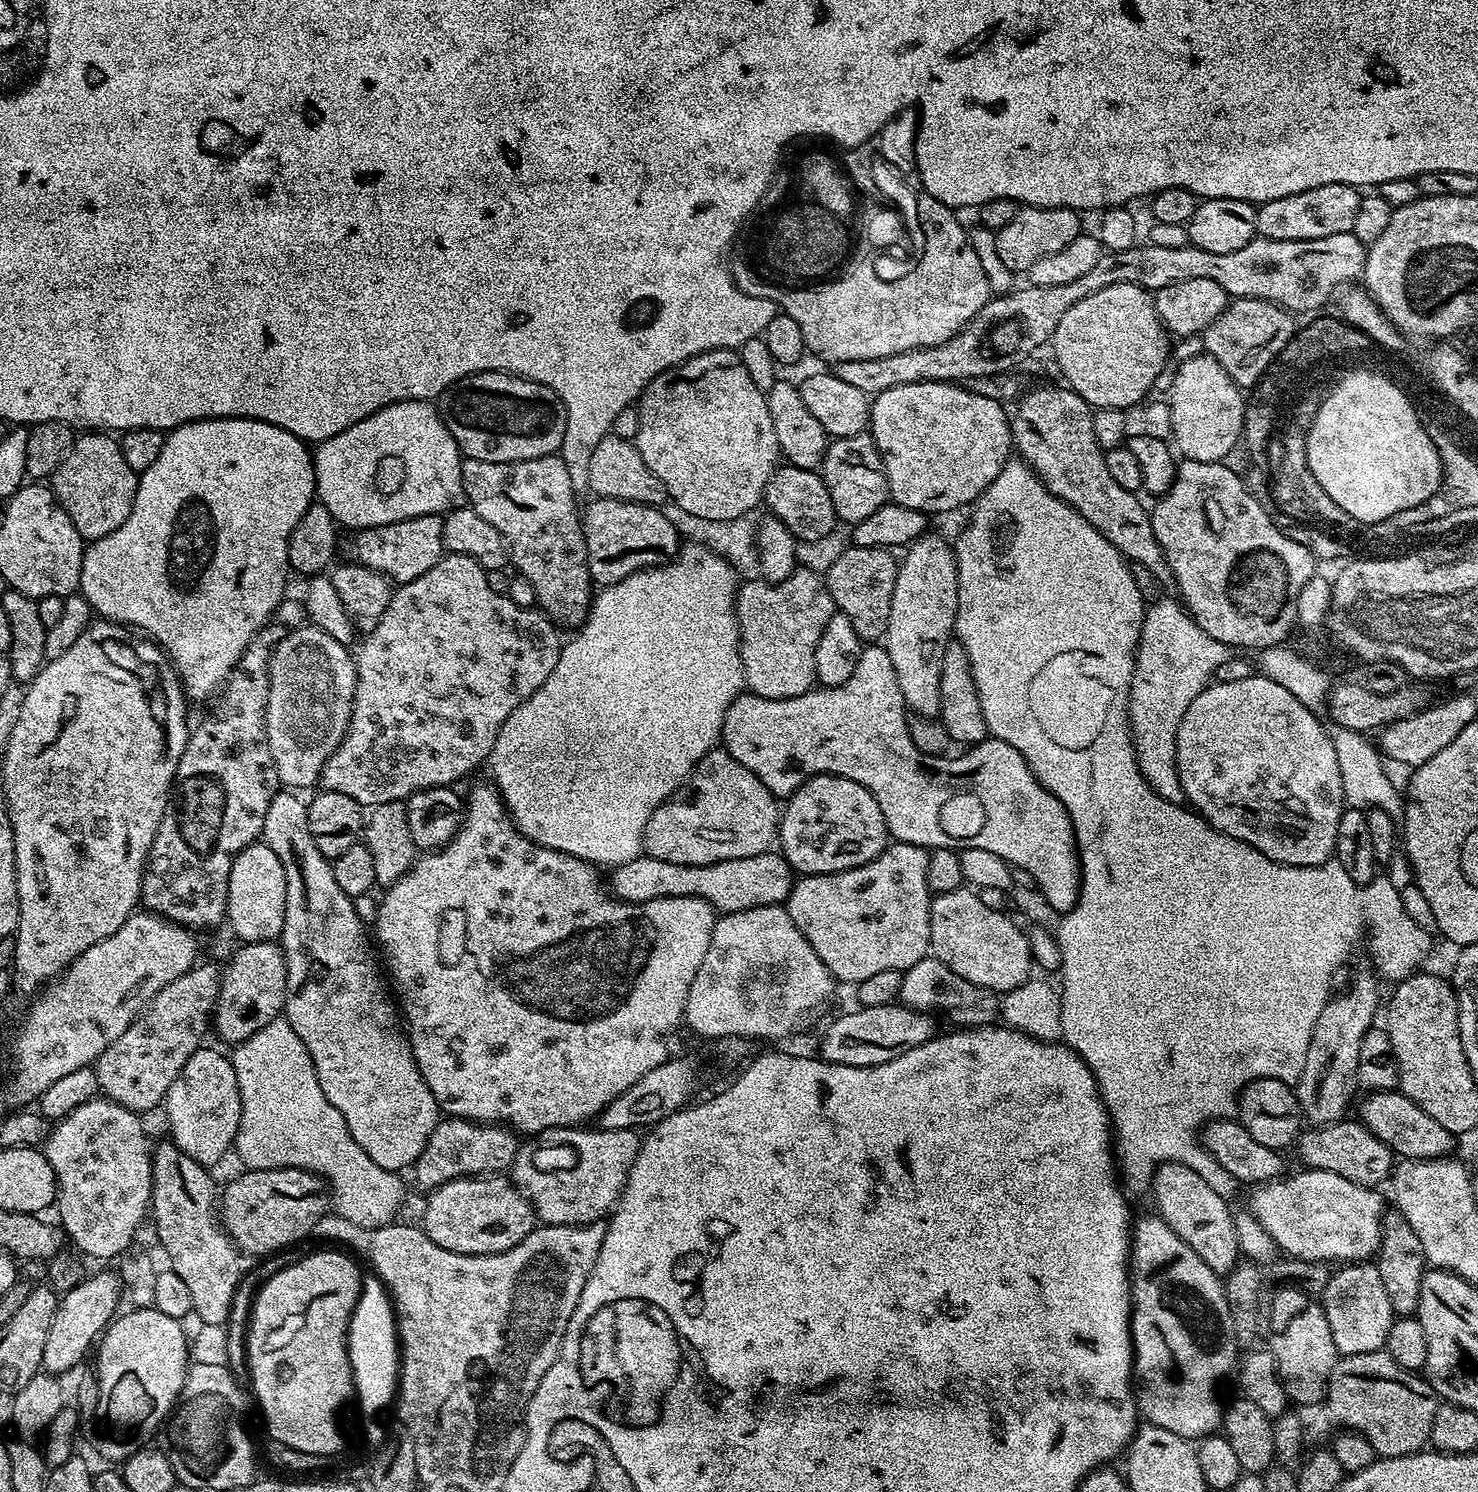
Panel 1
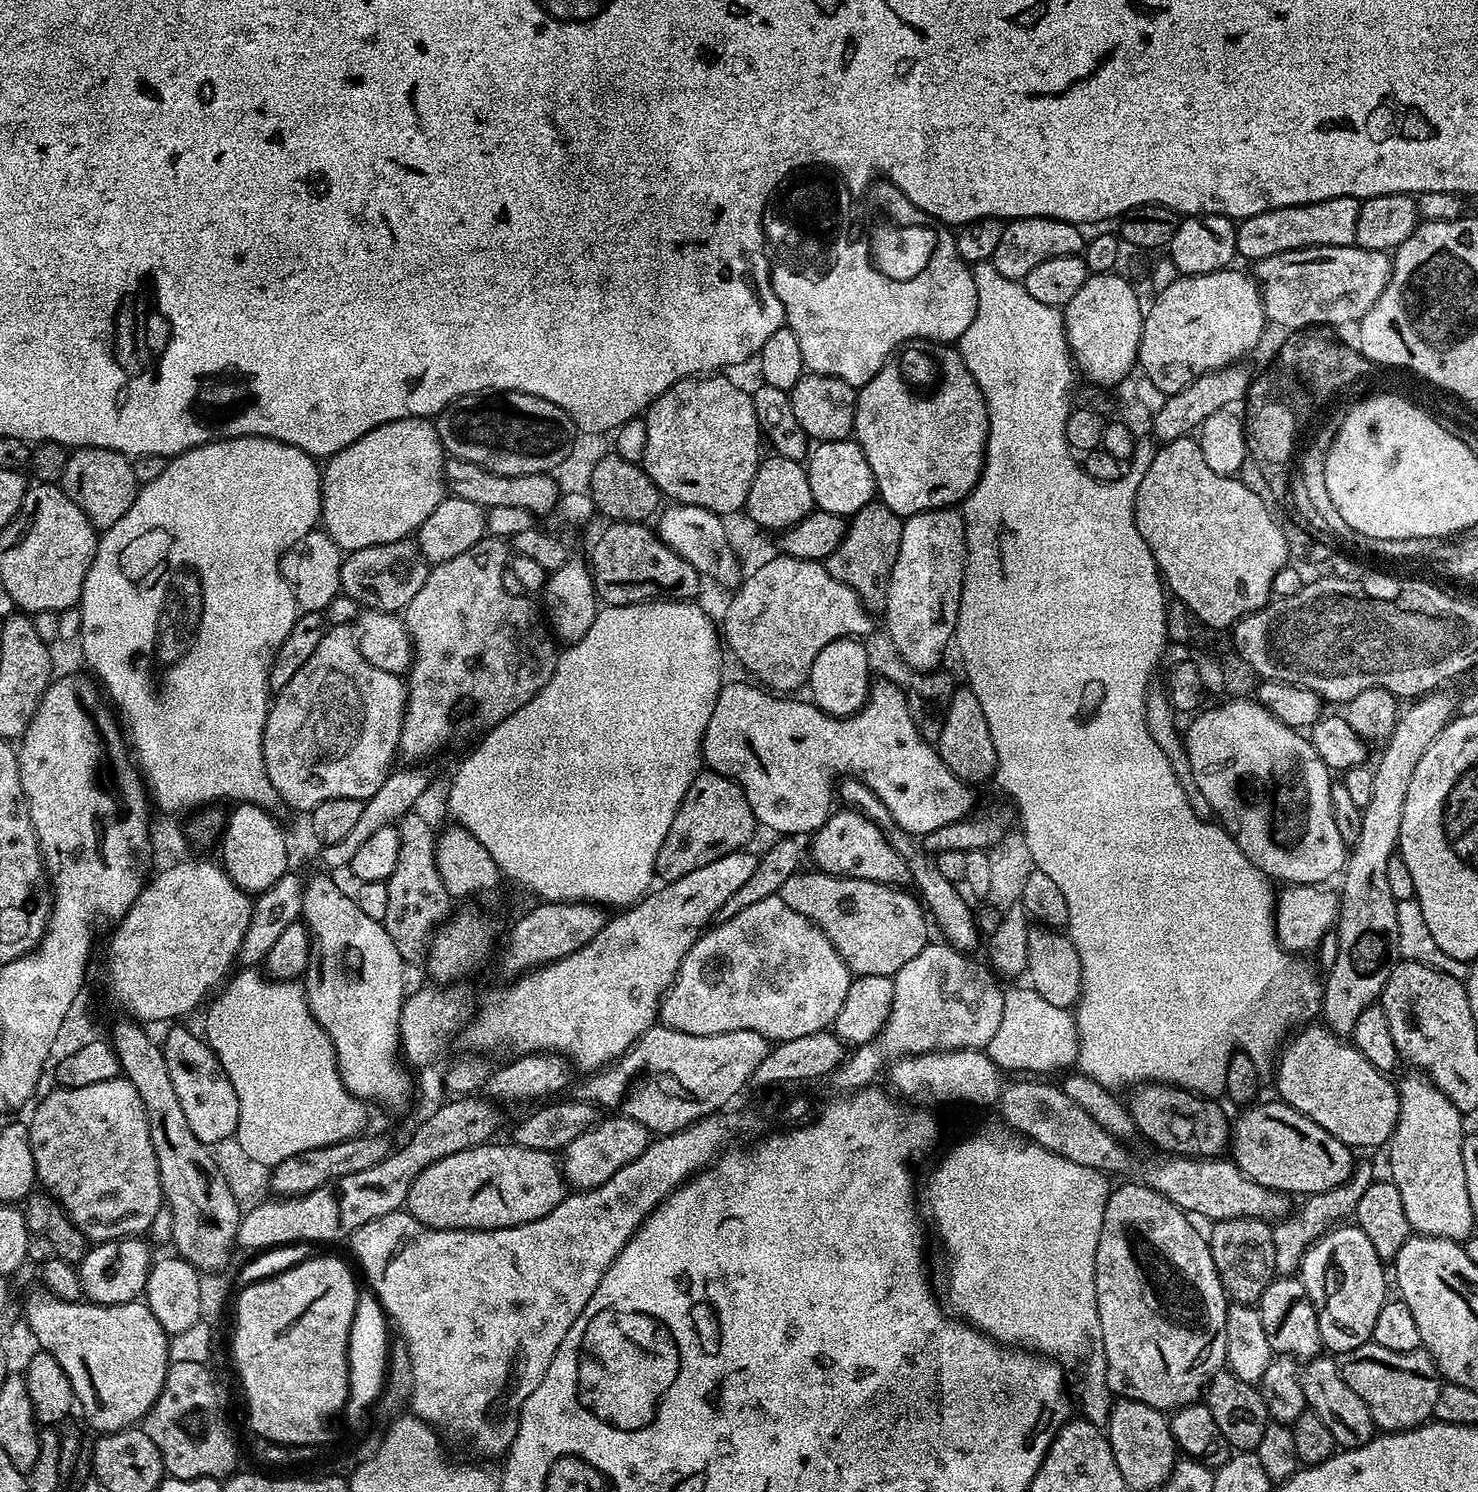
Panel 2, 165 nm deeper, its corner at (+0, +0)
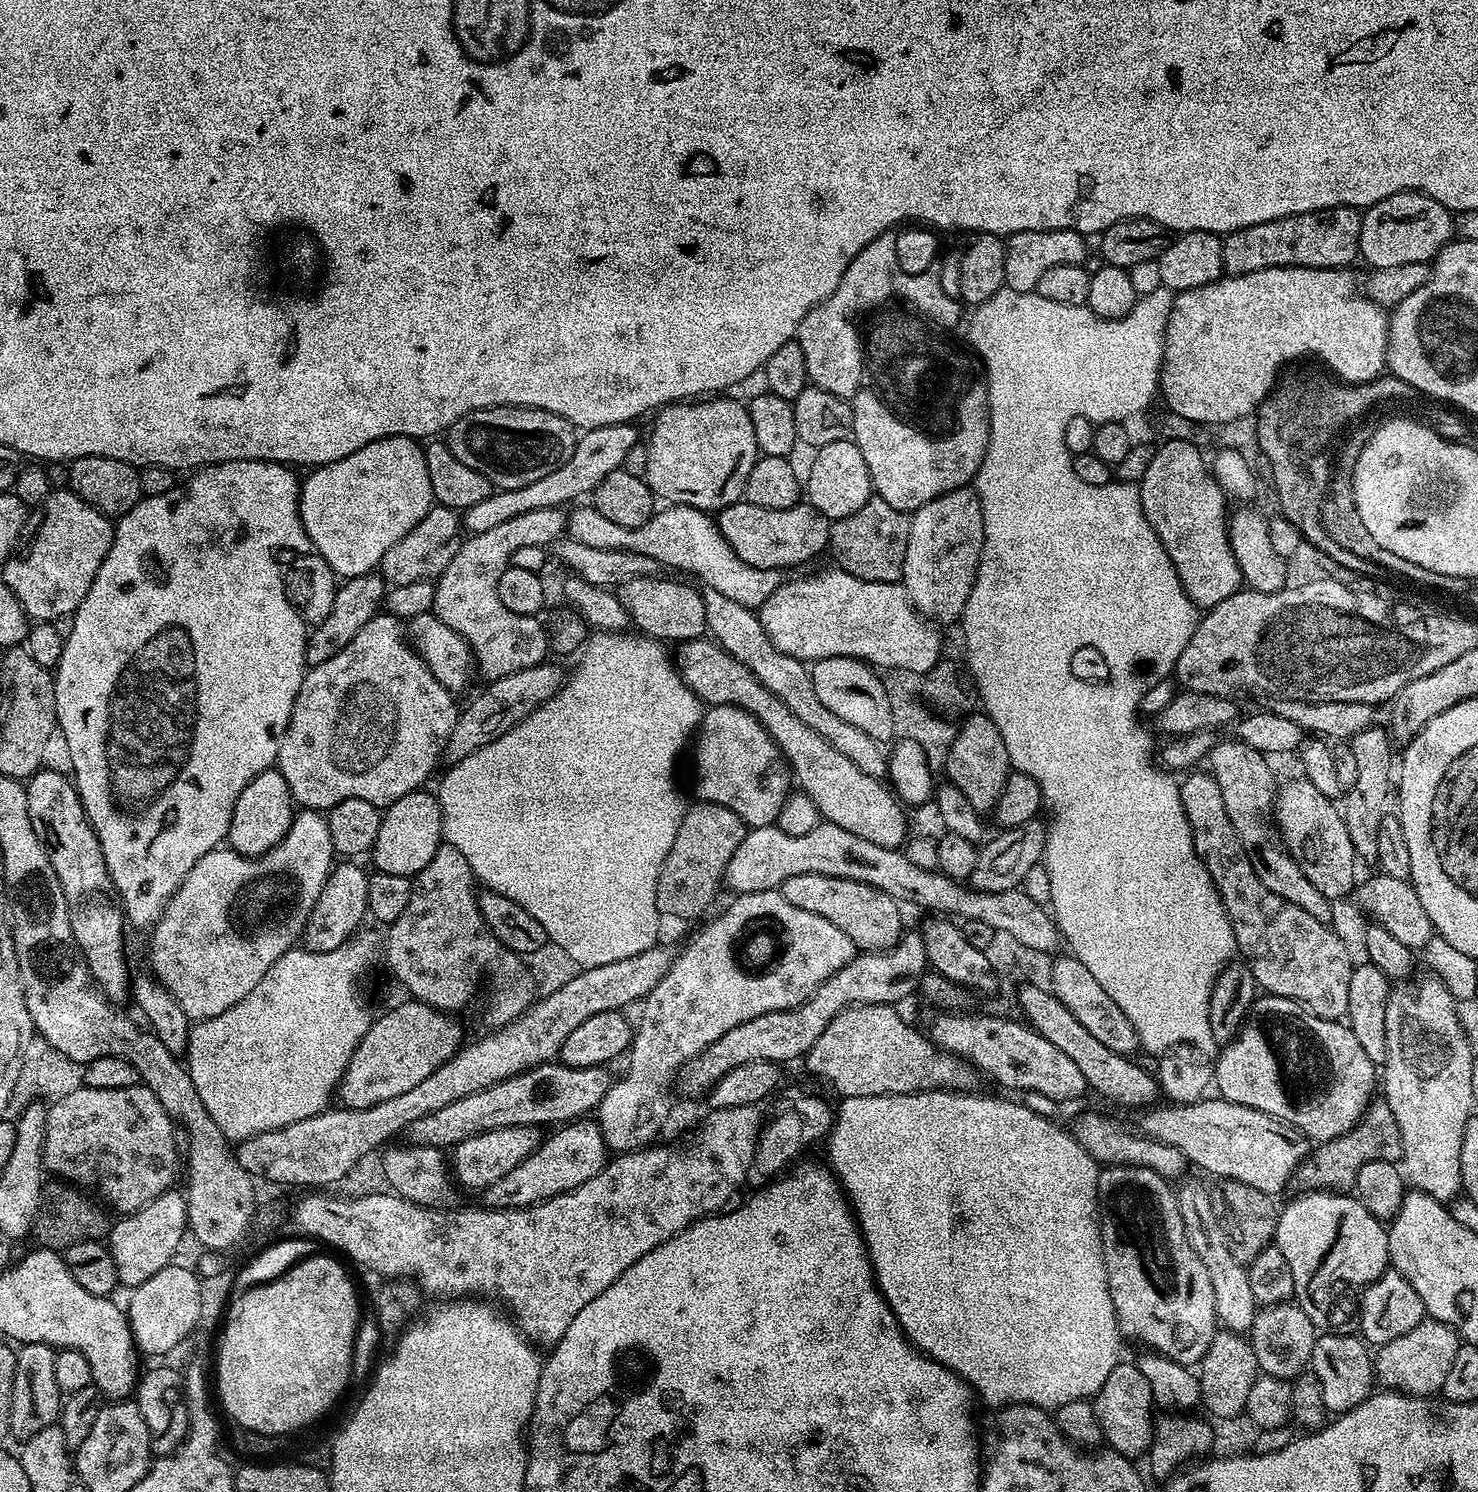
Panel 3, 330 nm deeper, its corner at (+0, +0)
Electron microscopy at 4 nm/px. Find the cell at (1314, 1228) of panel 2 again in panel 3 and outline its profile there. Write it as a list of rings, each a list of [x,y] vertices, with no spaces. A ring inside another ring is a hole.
[[[1372,1102],[1349,1132],[1333,1140],[1317,1143],[1296,1167],[1296,1173],[1288,1179],[1286,1188],[1289,1193],[1292,1191],[1292,1194],[1306,1192],[1348,1194],[1355,1189],[1358,1170],[1362,1170],[1366,1162],[1381,1160],[1395,1164],[1401,1157],[1402,1130],[1398,1130],[1398,1122],[1394,1122],[1390,1106],[1383,1102]]]

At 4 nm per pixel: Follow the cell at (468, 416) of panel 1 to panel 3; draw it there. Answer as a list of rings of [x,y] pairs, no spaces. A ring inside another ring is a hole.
[[[475,408],[448,427],[446,443],[458,462],[466,462],[470,470],[478,470],[502,489],[530,486],[530,482],[558,470],[574,454],[577,435],[569,420],[541,408]]]

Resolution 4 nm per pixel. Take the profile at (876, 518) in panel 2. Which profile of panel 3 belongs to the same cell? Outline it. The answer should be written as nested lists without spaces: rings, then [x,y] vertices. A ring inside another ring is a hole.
[[[873,495],[872,499],[866,502],[866,506],[862,506],[862,510],[854,510],[854,514],[846,518],[831,521],[828,548],[836,559],[833,560],[835,567],[866,582],[897,583],[904,575],[906,542],[910,542],[911,525],[909,513],[894,510],[890,502]]]

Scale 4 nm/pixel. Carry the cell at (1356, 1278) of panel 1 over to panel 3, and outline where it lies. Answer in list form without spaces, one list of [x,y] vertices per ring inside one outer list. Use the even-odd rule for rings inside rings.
[[[1306,1192],[1292,1198],[1276,1217],[1275,1247],[1286,1254],[1290,1274],[1294,1274],[1294,1300],[1317,1330],[1344,1334],[1357,1323],[1361,1295],[1369,1284],[1389,1271],[1387,1227],[1355,1195],[1339,1192]]]

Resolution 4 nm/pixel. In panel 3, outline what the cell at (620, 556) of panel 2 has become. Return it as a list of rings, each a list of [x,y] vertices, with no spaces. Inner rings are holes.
[[[649,574],[642,578],[634,578],[619,585],[618,595],[622,606],[628,612],[628,619],[637,624],[643,635],[657,641],[683,642],[698,640],[706,632],[706,612],[703,595],[695,592],[688,584],[680,580],[663,580],[657,574]]]

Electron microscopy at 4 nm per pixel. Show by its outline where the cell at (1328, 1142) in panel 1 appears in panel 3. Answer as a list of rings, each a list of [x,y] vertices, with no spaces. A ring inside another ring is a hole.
[[[1203,1098],[1194,1104],[1176,1104],[1168,1108],[1149,1107],[1141,1115],[1145,1116],[1140,1120],[1139,1131],[1149,1140],[1174,1146],[1189,1165],[1197,1164],[1212,1176],[1246,1182],[1246,1186],[1269,1194],[1283,1193],[1288,1179],[1310,1151],[1304,1133],[1250,1106],[1215,1099]]]

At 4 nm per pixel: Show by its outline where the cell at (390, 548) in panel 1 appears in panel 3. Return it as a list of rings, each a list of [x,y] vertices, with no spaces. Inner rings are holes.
[[[629,422],[581,431],[576,438],[574,454],[570,454],[570,458],[566,458],[566,462],[562,462],[558,470],[546,474],[546,478],[538,478],[538,482],[530,482],[530,486],[493,491],[490,498],[482,498],[482,502],[463,509],[463,527],[472,534],[494,530],[494,526],[499,526],[509,518],[518,518],[518,514],[528,514],[530,510],[568,506],[571,500],[578,499],[583,492],[595,493],[596,487],[602,482],[602,478],[606,478],[606,474],[623,469],[627,454],[638,442],[636,427],[635,423]]]

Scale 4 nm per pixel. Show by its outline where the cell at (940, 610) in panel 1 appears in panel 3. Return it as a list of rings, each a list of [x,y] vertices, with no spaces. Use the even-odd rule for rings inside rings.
[[[971,487],[959,488],[953,492],[942,494],[926,506],[922,506],[910,516],[910,542],[906,542],[906,562],[902,583],[908,591],[916,611],[926,620],[945,626],[951,620],[959,621],[964,614],[966,598],[970,598],[970,590],[974,586],[974,578],[978,570],[978,562],[984,545],[984,523],[982,522],[982,506],[978,494]]]

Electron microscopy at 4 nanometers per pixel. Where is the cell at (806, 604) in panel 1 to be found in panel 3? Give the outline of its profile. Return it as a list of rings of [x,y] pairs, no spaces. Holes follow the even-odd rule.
[[[838,567],[829,568],[829,572],[820,572],[817,576],[804,576],[801,580],[785,579],[758,609],[760,621],[770,642],[774,642],[774,646],[778,646],[782,654],[790,654],[805,662],[825,660],[831,656],[849,656],[877,669],[888,668],[887,670],[899,670],[905,674],[928,673],[941,661],[941,629],[916,611],[903,583],[866,582]]]

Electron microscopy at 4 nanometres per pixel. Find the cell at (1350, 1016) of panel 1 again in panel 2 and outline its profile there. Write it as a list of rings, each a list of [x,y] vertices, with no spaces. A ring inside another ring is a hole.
[[[1448,690],[1428,692],[1425,696],[1413,699],[1412,704],[1401,711],[1396,720],[1392,733],[1388,735],[1383,745],[1384,753],[1380,761],[1374,764],[1374,787],[1370,798],[1370,806],[1362,809],[1362,830],[1358,838],[1350,845],[1342,869],[1344,885],[1338,888],[1340,898],[1340,918],[1334,925],[1338,934],[1337,958],[1332,969],[1326,972],[1326,978],[1322,984],[1322,1020],[1341,1038],[1351,1037],[1354,1030],[1354,1022],[1358,1022],[1362,1010],[1377,1003],[1384,995],[1384,987],[1390,978],[1392,968],[1398,962],[1398,914],[1396,913],[1397,900],[1394,894],[1390,894],[1390,885],[1386,879],[1386,865],[1392,856],[1397,855],[1400,843],[1400,831],[1402,830],[1402,810],[1406,802],[1406,790],[1410,790],[1410,778],[1414,778],[1414,770],[1421,760],[1422,754],[1426,754],[1426,746],[1447,726],[1458,712],[1458,696]]]

